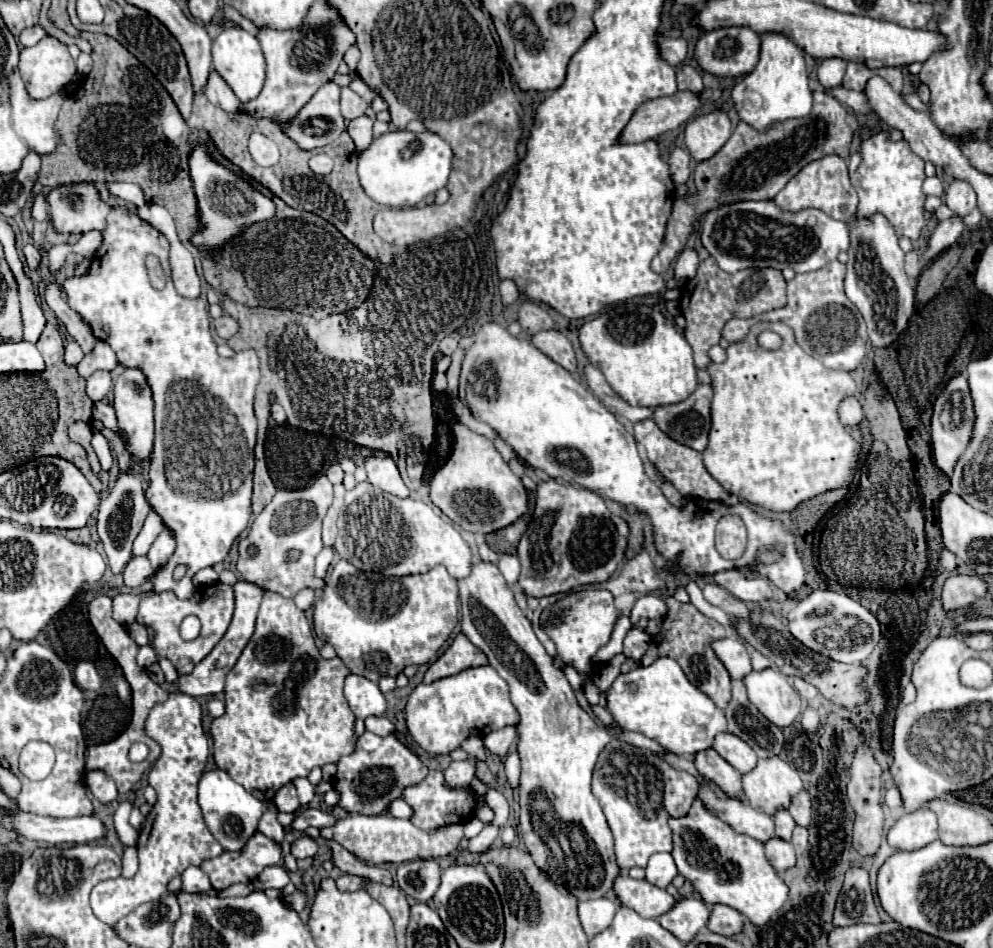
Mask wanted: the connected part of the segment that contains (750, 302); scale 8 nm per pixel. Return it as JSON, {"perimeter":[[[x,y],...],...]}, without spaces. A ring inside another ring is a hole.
{"perimeter":[[[710,256],[698,266],[698,274],[694,276],[692,282],[688,282],[682,288],[682,298],[680,298],[680,310],[688,322],[684,336],[694,352],[694,364],[700,370],[706,370],[710,364],[708,350],[710,346],[720,342],[720,332],[722,326],[738,316],[738,318],[752,318],[756,314],[782,308],[786,304],[786,280],[780,270],[774,268],[748,268],[740,270],[736,274],[728,274],[720,270],[716,260]]]}

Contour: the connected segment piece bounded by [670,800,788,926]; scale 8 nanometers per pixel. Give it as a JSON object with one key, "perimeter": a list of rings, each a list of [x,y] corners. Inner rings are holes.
{"perimeter":[[[694,800],[688,816],[672,818],[670,828],[674,832],[672,856],[678,872],[692,882],[706,904],[726,904],[744,914],[754,926],[764,926],[782,908],[788,886],[766,860],[762,842],[736,834],[718,816],[710,814],[700,800]]]}

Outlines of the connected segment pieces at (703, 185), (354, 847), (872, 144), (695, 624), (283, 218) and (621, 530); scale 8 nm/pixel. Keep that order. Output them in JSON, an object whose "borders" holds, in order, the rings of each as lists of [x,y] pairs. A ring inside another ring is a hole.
{"borders":[[[[814,92],[814,108],[806,118],[778,122],[766,132],[758,132],[748,124],[738,122],[730,140],[712,158],[696,164],[696,194],[674,200],[664,246],[652,260],[652,270],[664,274],[670,268],[670,264],[688,244],[690,236],[696,232],[696,224],[706,212],[722,204],[734,204],[738,200],[772,200],[786,186],[786,182],[812,160],[824,158],[828,154],[848,158],[858,126],[858,120],[844,108],[844,104],[834,100],[828,92]]],[[[388,812],[382,816],[350,814],[344,820],[340,820],[336,826],[322,828],[322,836],[340,842],[346,850],[350,850],[352,854],[356,854],[360,860],[364,860],[368,864],[384,864],[384,862],[402,864],[402,862],[410,862],[410,860],[418,860],[418,858],[434,858],[436,860],[436,858],[446,858],[450,854],[456,854],[462,838],[464,838],[464,828],[462,828],[462,824],[452,824],[452,826],[444,826],[438,832],[430,834],[430,832],[416,828],[410,820],[394,818]]],[[[878,130],[866,140],[862,140],[858,154],[862,162],[852,176],[852,186],[858,192],[858,218],[870,218],[882,214],[894,226],[898,236],[918,240],[924,228],[924,160],[916,156],[906,142],[892,142],[888,130]]],[[[666,596],[664,598],[666,606],[668,606],[668,614],[662,622],[662,630],[652,638],[650,642],[650,648],[646,650],[646,654],[640,658],[640,664],[642,666],[648,666],[652,664],[658,656],[668,656],[668,658],[674,658],[686,678],[698,688],[702,690],[706,696],[710,696],[714,700],[714,704],[718,704],[718,708],[726,708],[728,702],[730,702],[730,676],[728,676],[728,670],[724,668],[724,664],[716,658],[714,650],[710,648],[710,644],[718,638],[724,638],[726,630],[724,626],[720,626],[718,622],[714,622],[712,618],[706,618],[702,612],[698,612],[690,602],[688,604],[682,604],[678,602],[676,598],[672,596]]],[[[274,196],[274,202],[278,206],[278,212],[274,214],[274,218],[250,226],[238,238],[238,242],[228,244],[226,250],[222,254],[216,254],[214,260],[206,260],[202,256],[206,282],[220,294],[226,294],[228,298],[232,298],[236,304],[282,308],[282,310],[308,314],[314,318],[324,318],[330,314],[340,314],[340,312],[358,308],[366,300],[372,288],[372,282],[376,276],[376,264],[370,258],[366,258],[354,244],[350,244],[324,218],[312,212],[290,208],[276,196]]],[[[556,480],[540,484],[532,522],[518,544],[522,564],[518,588],[526,596],[542,598],[584,584],[606,582],[626,558],[628,532],[628,524],[614,516],[598,494],[586,488],[560,486]]]]}

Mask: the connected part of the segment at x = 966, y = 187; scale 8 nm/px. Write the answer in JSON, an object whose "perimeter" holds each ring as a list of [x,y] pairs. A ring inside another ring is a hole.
{"perimeter":[[[952,180],[944,194],[944,202],[950,210],[954,210],[958,216],[966,216],[976,208],[976,194],[968,182],[962,180]]]}

